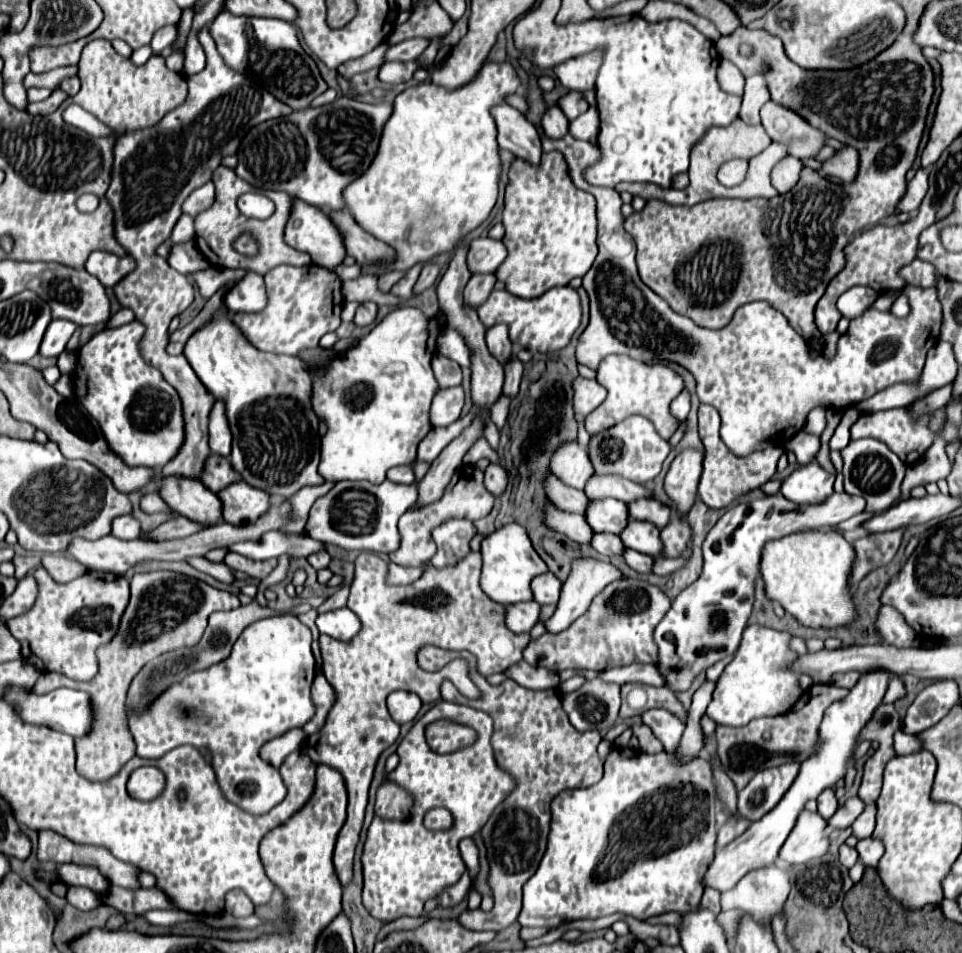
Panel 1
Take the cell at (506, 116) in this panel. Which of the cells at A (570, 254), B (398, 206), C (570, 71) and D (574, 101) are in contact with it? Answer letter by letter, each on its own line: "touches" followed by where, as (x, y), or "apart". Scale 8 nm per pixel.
A: touches (529, 160)
B: touches (495, 122)
C: apart
D: apart

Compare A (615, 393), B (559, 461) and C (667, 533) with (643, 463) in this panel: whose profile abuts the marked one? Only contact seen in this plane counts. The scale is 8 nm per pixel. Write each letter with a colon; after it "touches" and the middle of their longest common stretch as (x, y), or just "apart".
A: touches (631, 416)
B: touches (590, 460)
C: apart

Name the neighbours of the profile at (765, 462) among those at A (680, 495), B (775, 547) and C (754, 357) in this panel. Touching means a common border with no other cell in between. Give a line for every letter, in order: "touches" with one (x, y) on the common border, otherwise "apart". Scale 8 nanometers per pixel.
A: touches (700, 475)
B: apart
C: touches (724, 442)

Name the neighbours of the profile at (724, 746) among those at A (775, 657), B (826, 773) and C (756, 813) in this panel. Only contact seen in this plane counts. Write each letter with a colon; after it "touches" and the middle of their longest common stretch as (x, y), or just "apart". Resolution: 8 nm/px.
A: touches (761, 717)
B: touches (817, 744)
C: touches (768, 768)

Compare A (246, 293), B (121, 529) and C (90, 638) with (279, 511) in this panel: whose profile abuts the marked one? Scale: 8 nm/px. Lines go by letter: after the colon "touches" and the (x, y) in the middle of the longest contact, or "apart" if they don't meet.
A: apart
B: touches (123, 538)
C: touches (107, 572)

